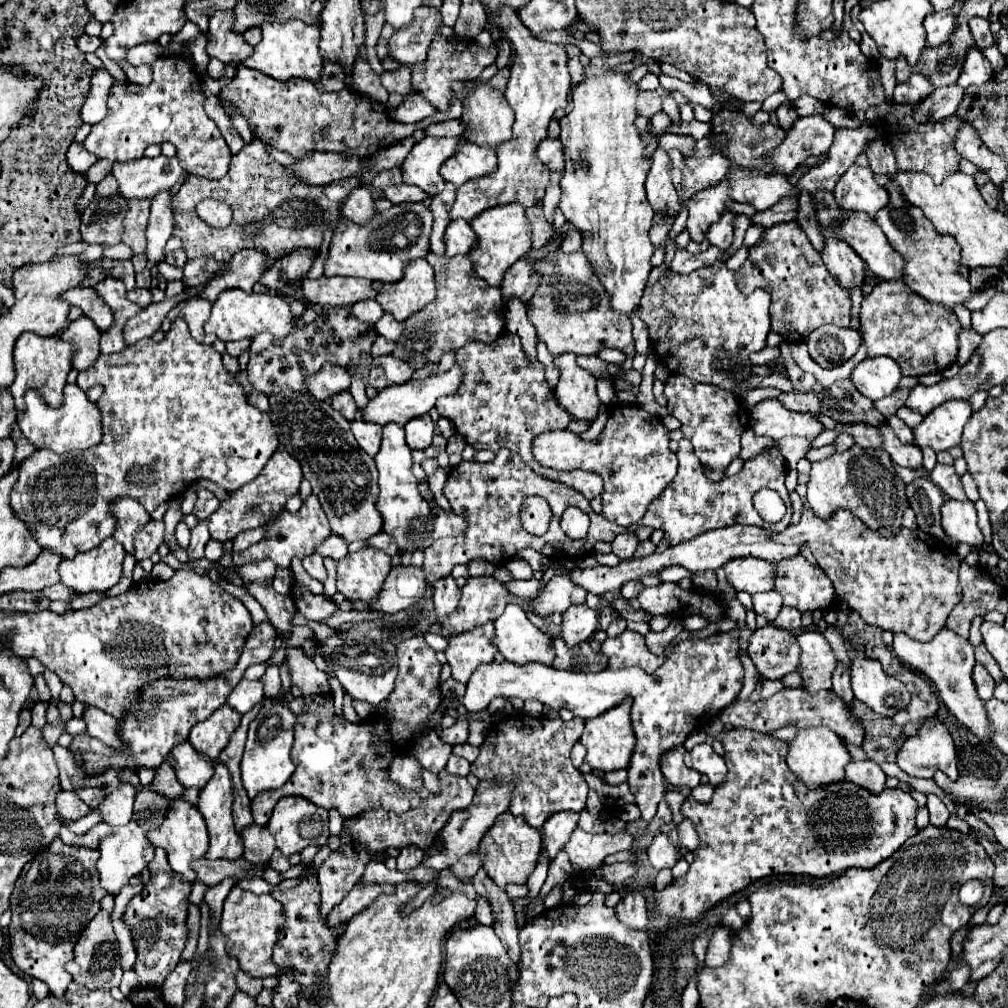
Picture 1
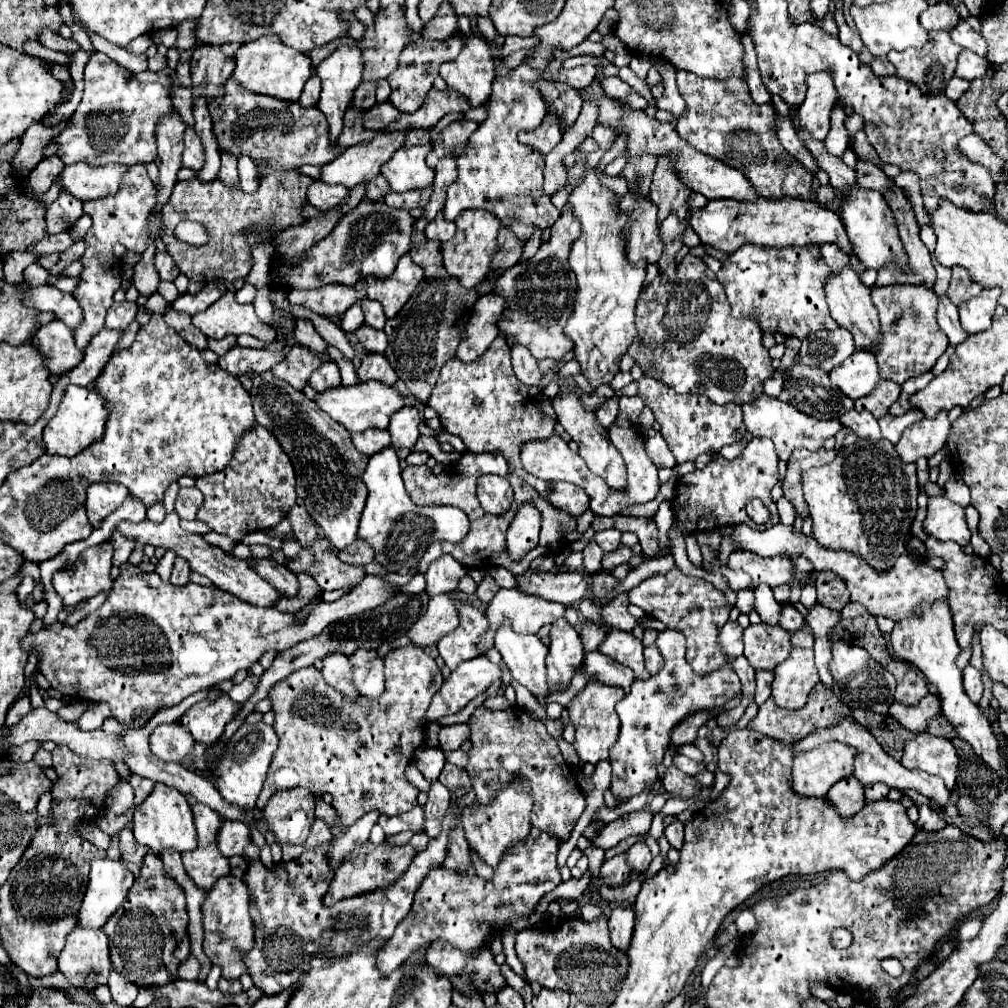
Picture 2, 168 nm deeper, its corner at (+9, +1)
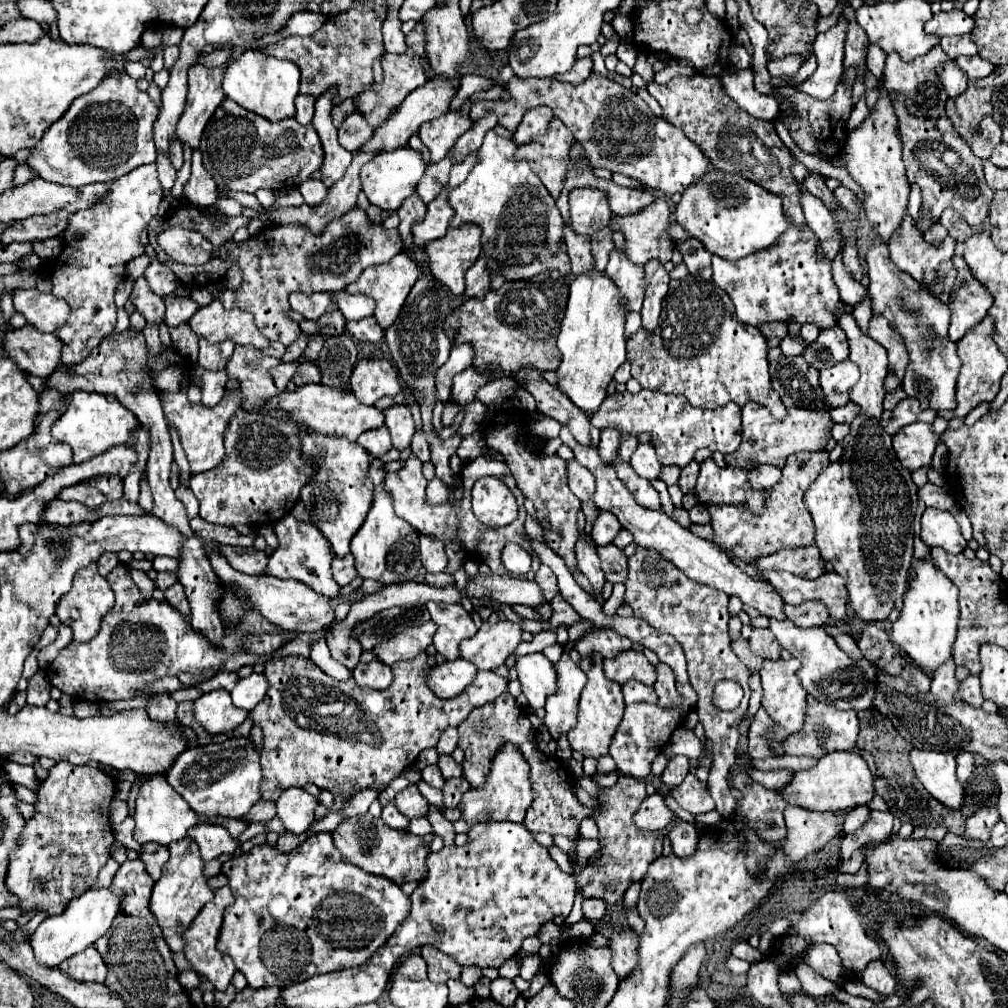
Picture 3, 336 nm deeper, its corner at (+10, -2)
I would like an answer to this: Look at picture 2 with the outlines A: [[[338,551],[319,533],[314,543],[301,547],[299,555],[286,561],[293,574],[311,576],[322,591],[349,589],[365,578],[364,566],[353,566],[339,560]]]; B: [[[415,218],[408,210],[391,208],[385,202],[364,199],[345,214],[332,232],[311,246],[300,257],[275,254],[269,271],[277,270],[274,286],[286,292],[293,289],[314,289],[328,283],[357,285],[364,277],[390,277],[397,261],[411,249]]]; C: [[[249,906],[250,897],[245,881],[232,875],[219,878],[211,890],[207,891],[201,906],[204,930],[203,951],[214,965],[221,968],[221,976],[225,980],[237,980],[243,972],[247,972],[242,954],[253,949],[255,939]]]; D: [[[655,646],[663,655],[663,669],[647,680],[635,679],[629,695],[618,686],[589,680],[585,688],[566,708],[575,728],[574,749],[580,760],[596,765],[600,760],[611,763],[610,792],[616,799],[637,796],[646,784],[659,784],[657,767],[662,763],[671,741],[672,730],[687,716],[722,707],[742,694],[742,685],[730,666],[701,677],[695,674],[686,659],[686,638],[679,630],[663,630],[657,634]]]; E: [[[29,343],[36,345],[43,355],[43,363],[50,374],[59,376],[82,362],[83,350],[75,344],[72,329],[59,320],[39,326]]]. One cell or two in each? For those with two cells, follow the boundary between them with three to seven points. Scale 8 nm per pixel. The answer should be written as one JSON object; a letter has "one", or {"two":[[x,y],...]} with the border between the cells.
{"A":"one","B":"one","C":"one","D":{"two":[[625,694],[615,705],[619,730],[614,744],[609,749],[608,758]]},"E":"one"}

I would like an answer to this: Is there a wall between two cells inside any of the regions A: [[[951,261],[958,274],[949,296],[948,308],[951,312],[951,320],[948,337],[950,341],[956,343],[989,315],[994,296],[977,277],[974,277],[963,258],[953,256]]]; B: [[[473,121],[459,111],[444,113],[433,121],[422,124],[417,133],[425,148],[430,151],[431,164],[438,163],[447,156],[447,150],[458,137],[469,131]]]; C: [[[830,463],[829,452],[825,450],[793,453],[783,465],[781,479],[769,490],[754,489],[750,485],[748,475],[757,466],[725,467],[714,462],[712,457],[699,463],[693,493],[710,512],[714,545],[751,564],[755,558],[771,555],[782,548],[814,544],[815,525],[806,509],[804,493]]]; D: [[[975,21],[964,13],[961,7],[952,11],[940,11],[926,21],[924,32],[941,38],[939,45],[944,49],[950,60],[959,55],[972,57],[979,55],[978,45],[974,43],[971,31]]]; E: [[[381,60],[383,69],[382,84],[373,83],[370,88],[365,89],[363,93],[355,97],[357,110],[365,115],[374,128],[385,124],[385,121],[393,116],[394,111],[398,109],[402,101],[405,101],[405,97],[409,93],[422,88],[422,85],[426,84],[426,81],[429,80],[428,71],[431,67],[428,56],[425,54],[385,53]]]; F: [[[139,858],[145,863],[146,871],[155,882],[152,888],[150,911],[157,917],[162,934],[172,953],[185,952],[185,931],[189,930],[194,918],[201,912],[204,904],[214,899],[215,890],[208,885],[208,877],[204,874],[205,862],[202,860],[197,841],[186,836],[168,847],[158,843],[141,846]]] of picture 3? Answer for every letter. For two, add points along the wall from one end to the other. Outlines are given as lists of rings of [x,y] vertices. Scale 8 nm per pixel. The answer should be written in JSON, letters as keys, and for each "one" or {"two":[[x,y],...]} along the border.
{"A":"one","B":"one","C":{"two":[[767,490],[765,504],[757,514],[753,514],[743,504],[710,504],[707,507]]},"D":{"two":[[970,34],[954,34],[941,38]]},"E":"one","F":{"two":[[168,847],[168,858],[160,869],[157,882]]}}

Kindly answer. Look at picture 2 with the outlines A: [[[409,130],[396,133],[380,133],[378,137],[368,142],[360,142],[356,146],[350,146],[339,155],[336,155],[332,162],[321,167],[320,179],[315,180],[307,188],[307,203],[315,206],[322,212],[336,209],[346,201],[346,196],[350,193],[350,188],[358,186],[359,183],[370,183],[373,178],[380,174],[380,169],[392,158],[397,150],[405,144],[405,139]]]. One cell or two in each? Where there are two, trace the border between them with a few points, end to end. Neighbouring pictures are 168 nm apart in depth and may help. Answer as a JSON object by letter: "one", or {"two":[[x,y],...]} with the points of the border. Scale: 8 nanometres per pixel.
{"A":{"two":[[319,180],[332,184],[341,183],[349,189]]}}

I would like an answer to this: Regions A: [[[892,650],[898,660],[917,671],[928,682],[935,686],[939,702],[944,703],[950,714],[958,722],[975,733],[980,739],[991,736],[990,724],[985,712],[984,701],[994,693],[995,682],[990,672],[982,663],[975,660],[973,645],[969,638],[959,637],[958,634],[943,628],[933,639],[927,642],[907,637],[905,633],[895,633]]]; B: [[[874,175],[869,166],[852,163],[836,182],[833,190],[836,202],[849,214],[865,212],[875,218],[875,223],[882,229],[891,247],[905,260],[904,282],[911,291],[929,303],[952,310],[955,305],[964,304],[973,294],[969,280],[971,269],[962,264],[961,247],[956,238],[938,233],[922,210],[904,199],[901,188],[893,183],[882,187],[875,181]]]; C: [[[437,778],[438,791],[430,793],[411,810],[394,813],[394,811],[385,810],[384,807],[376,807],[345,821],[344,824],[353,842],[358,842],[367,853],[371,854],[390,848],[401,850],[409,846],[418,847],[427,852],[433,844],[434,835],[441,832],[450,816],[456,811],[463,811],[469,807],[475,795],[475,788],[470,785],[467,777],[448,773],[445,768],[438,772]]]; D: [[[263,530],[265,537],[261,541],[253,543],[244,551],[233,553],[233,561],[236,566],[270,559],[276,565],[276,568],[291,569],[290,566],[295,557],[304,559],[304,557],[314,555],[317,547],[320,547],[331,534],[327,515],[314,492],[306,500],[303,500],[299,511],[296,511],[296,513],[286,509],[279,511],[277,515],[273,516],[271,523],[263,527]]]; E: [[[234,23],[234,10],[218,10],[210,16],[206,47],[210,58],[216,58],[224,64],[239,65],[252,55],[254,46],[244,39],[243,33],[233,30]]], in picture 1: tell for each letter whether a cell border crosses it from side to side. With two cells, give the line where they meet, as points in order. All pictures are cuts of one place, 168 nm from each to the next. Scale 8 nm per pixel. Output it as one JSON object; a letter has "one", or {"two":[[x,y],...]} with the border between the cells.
{"A":{"two":[[976,661],[972,670],[972,679],[976,694],[983,701]]},"B":{"two":[[888,187],[888,202],[874,215],[875,217]]},"C":"one","D":"one","E":"one"}

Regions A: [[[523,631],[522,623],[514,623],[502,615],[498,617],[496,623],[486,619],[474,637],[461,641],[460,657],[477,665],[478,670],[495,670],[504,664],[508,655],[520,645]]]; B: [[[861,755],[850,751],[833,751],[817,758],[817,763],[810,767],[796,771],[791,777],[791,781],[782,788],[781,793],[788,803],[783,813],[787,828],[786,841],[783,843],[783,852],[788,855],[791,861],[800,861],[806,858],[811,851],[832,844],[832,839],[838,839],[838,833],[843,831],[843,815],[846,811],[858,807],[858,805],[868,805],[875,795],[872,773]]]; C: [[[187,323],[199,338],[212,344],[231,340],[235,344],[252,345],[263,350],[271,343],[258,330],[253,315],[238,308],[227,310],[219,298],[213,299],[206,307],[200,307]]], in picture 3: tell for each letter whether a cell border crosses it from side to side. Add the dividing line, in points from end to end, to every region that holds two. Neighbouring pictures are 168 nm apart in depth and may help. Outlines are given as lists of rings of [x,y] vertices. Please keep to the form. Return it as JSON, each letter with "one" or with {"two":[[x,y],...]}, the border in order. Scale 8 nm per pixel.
{"A":"one","B":{"two":[[788,805],[796,805],[814,810],[836,810],[843,813]]},"C":"one"}

